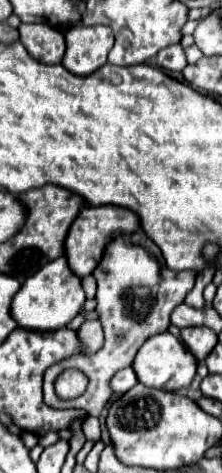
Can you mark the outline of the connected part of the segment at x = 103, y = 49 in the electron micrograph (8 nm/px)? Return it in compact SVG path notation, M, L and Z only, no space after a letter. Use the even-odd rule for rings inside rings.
M75 25L65 31L65 41L65 69L75 75L91 75L107 63L107 53L113 47L113 33L107 25Z

